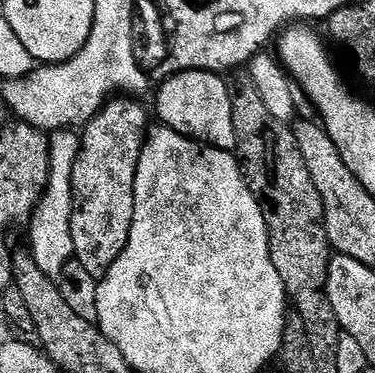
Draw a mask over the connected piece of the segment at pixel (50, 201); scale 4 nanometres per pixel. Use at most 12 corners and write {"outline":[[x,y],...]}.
{"outline":[[76,130],[49,135],[51,169],[27,224],[28,250],[54,277],[74,258]]}

